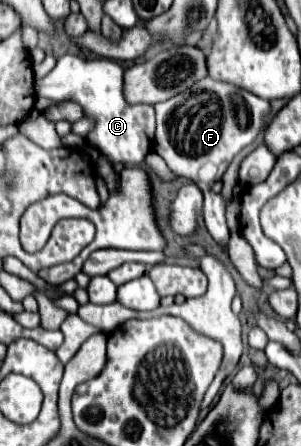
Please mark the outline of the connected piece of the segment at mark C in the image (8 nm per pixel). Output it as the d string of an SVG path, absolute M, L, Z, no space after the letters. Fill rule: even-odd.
M65 54L57 58L55 68L45 76L35 80L37 96L43 96L55 104L75 102L83 108L85 118L95 120L95 128L85 136L85 140L95 146L111 164L141 166L145 156L153 150L155 138L155 112L149 104L129 104L123 96L123 68L115 60L107 58L81 58L75 54Z

